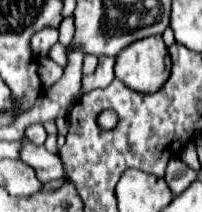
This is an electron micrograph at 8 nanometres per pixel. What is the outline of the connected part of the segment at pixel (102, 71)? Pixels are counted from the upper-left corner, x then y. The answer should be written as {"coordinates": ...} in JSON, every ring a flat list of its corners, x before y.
{"coordinates":[[99,56,99,66,91,76,83,76,81,82,81,94,97,90,97,88,107,88,113,82,113,64,115,58,107,58,107,56]]}

